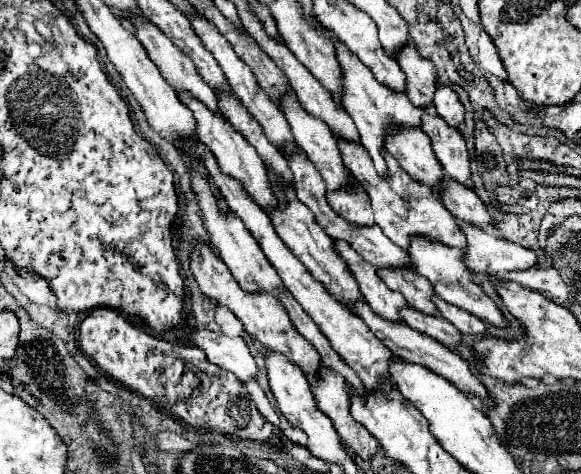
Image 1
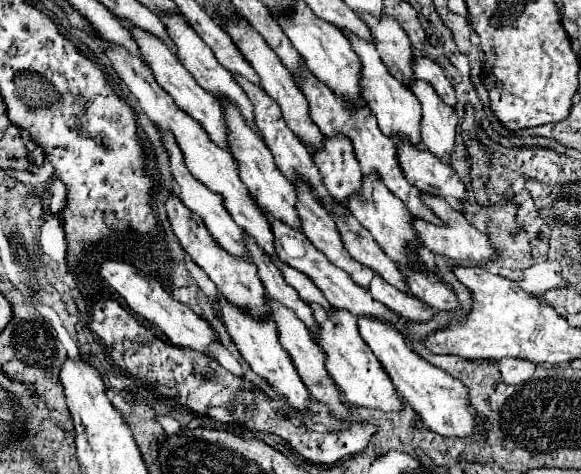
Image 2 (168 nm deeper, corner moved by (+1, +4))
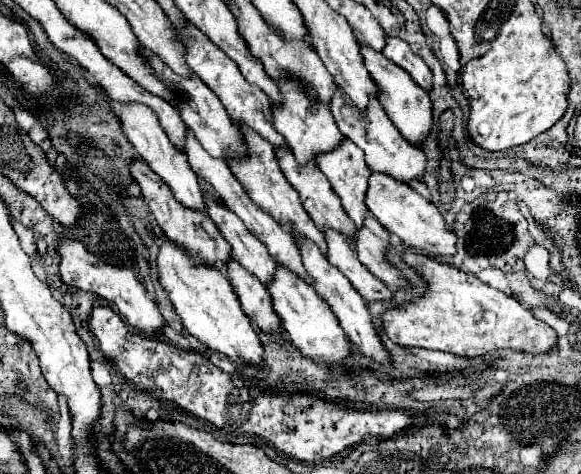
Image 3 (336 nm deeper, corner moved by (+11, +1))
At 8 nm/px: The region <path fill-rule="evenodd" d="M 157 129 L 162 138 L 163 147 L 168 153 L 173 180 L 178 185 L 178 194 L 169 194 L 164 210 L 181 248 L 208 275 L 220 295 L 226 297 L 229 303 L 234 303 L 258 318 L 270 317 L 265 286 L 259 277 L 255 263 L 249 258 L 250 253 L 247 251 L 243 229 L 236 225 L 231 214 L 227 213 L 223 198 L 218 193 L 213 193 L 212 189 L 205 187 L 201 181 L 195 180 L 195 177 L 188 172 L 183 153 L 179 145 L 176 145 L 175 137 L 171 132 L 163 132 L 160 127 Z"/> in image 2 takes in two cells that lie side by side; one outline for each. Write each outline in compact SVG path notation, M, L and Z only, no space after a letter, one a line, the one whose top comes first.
M157 127L157 129L160 138L162 138L163 147L167 150L172 177L178 185L178 196L181 198L183 205L203 219L204 225L207 227L209 233L211 233L213 239L223 249L226 249L231 256L244 256L245 259L248 258L250 253L247 251L243 229L239 225L236 225L233 218L231 218L231 214L227 213L223 205L223 198L218 193L213 193L212 189L208 189L201 181L195 180L195 177L191 176L187 166L184 164L183 153L179 145L176 145L175 137L172 136L171 132L163 132L160 127Z
M169 194L165 201L164 210L171 229L181 244L181 248L208 275L209 280L216 285L220 295L226 297L229 303L234 303L237 307L251 312L251 315L258 318L270 317L265 286L259 277L255 263L249 257L245 259L244 256L231 256L226 249L223 249L213 239L204 225L203 219L196 213L192 213L188 207L185 207L178 194Z

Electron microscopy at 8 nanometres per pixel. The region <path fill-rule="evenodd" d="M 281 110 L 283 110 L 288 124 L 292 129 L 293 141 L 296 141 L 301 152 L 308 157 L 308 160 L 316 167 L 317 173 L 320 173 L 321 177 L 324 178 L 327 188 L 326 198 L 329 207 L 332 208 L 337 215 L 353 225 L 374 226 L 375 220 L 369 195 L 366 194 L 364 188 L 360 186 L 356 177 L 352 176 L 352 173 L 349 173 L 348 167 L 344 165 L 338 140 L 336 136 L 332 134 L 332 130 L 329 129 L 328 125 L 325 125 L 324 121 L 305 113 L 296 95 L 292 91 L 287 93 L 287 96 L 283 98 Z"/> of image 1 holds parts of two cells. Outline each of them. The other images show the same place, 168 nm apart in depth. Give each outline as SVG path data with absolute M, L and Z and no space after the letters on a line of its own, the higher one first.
M294 92L287 93L287 96L283 98L281 110L283 110L292 129L293 141L296 141L301 152L308 157L308 160L316 167L317 173L320 173L321 177L324 178L327 192L338 191L343 188L351 190L351 188L356 188L356 186L360 185L356 177L352 176L348 167L344 165L338 140L332 134L332 130L329 129L328 125L325 125L324 121L305 113Z
M364 188L339 189L326 193L329 207L344 220L357 226L372 227L375 225L371 200Z

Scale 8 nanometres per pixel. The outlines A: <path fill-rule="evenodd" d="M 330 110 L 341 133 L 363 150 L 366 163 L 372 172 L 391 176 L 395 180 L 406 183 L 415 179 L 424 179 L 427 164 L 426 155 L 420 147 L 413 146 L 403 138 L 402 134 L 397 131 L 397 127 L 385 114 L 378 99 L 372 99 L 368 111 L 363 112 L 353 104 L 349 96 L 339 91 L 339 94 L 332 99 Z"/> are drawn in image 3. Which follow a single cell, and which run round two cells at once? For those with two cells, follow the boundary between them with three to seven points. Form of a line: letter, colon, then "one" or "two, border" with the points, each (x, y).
A: one

